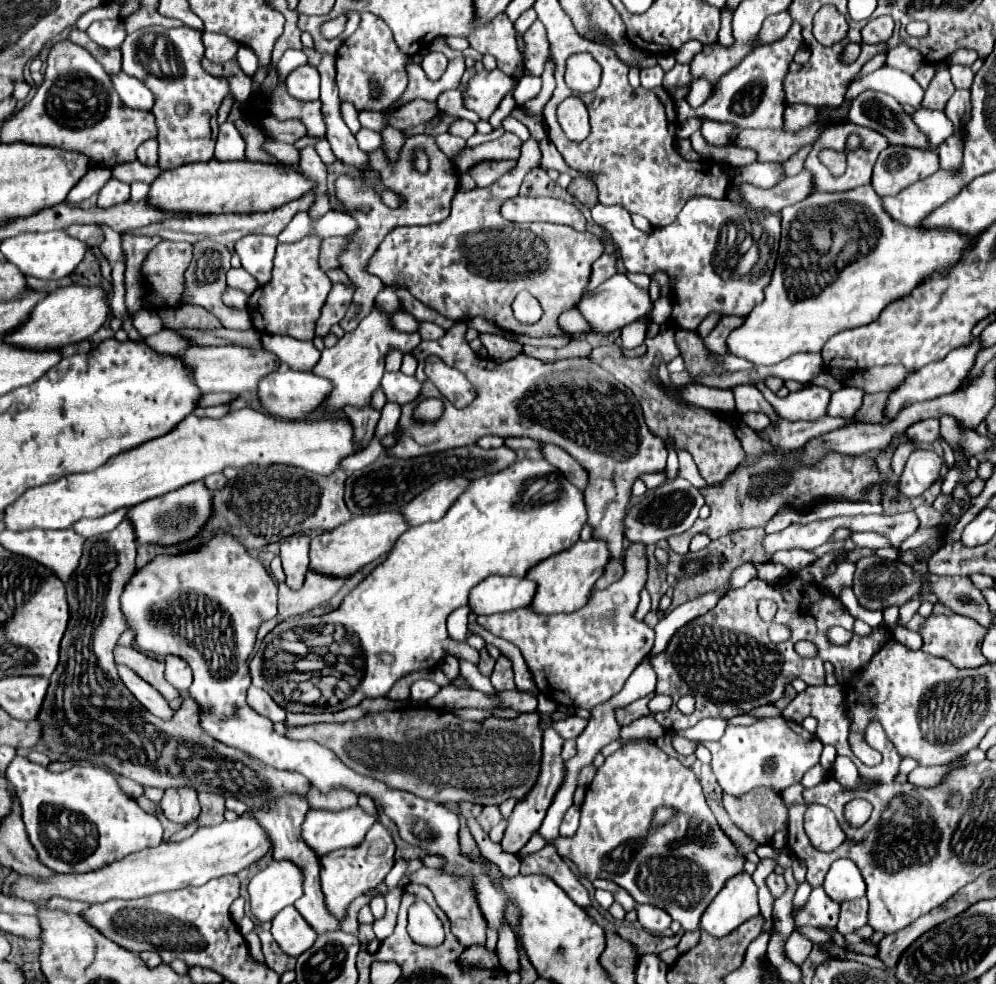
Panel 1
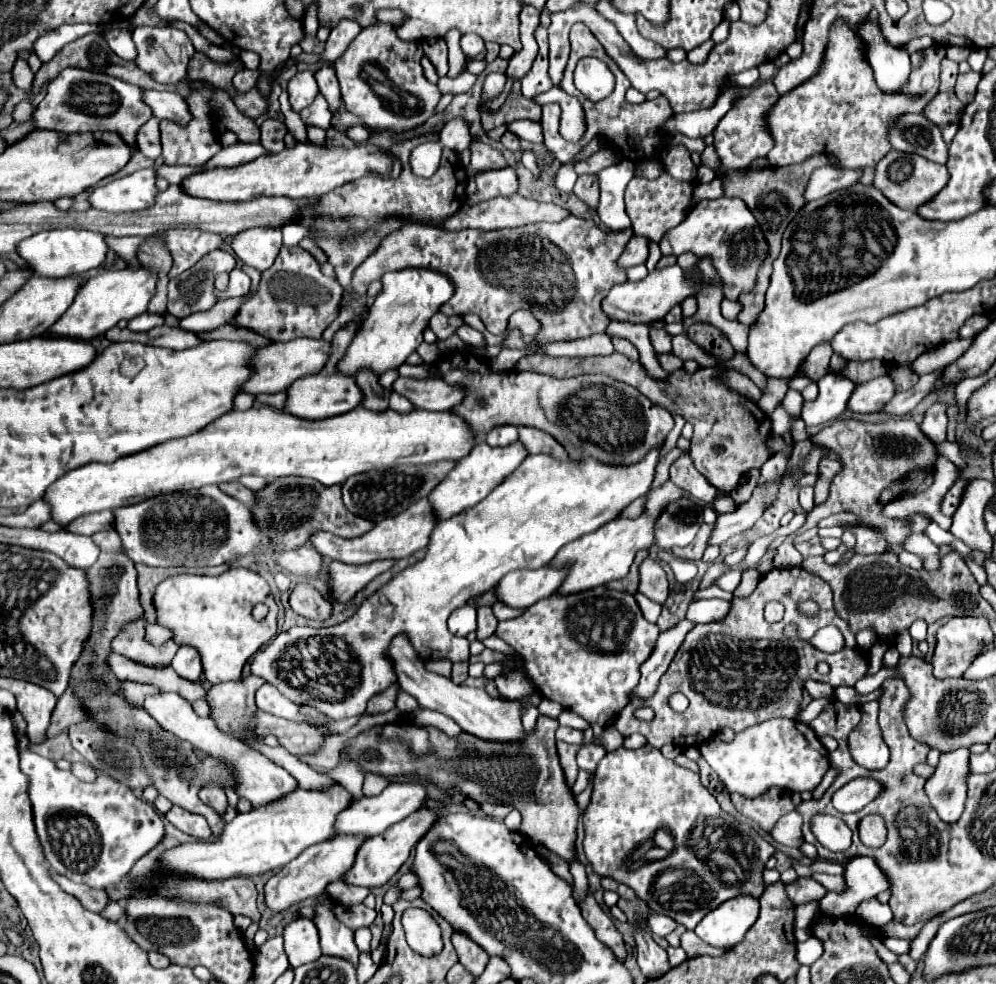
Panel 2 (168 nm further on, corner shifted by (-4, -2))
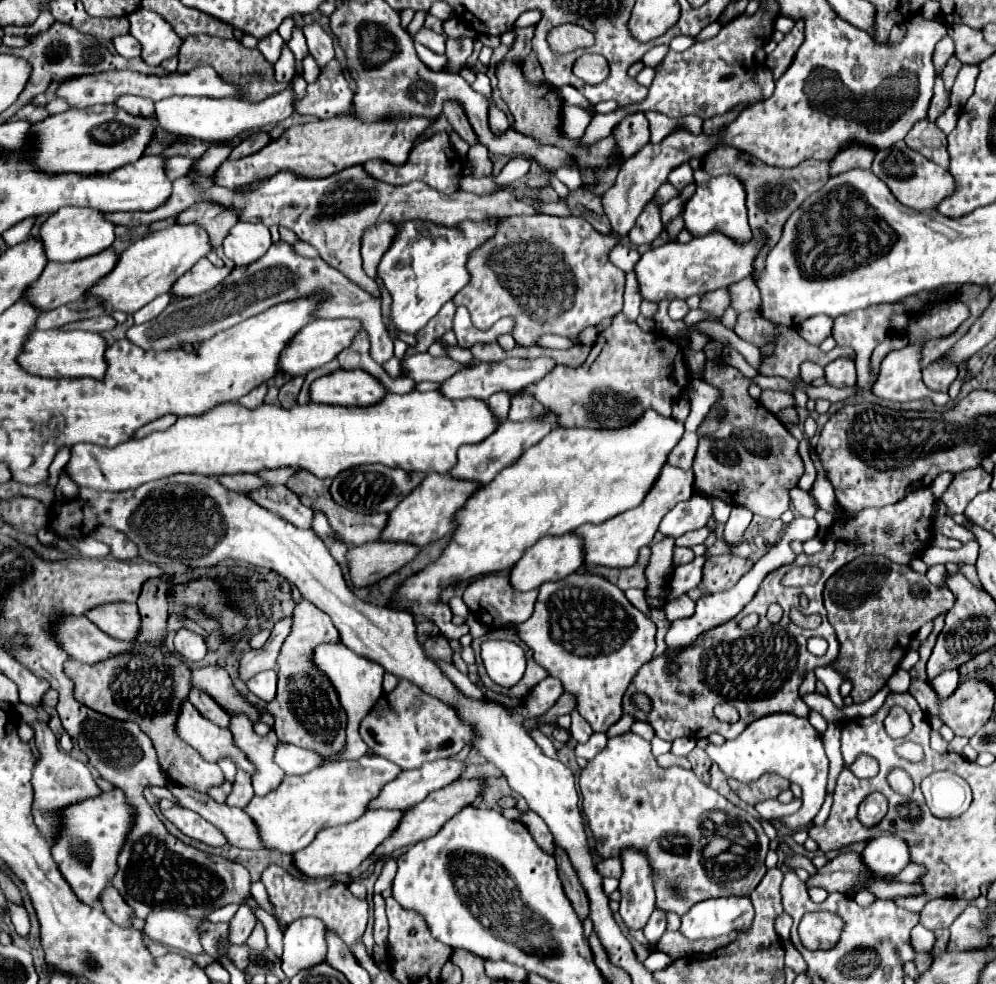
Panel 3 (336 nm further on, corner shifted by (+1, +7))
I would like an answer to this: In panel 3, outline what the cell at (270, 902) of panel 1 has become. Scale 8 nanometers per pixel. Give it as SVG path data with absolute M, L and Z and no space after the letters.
M378 809L378 811L366 811L362 817L358 817L356 821L348 825L322 829L306 849L292 853L292 865L308 879L326 879L340 873L348 875L356 871L360 863L370 857L376 845L380 845L380 841L384 841L384 837L388 837L392 829L396 829L400 817L402 817L402 811Z

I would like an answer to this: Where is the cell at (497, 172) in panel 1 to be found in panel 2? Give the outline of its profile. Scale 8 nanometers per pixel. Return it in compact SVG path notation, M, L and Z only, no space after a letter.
M475 140L475 142L471 142L469 148L471 148L471 164L469 164L467 172L471 172L471 174L483 172L483 170L499 170L499 168L507 166L501 152L497 152L495 148L491 148L485 142Z

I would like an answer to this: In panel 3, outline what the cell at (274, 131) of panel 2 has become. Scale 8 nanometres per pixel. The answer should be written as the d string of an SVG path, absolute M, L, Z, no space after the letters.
M256 131L256 133L250 133L248 137L244 137L232 151L230 159L240 159L240 157L246 157L246 155L252 155L256 151L260 151L264 145L270 143L270 135L266 131Z

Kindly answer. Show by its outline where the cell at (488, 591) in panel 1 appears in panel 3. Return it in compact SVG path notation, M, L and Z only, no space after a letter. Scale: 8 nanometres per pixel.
M566 533L566 535L560 535L560 537L544 537L544 539L540 539L510 569L510 585L516 591L532 591L532 589L538 589L542 583L560 581L560 579L576 573L576 569L580 569L582 561L584 561L582 545L584 543L580 541L580 537L576 537L572 533Z

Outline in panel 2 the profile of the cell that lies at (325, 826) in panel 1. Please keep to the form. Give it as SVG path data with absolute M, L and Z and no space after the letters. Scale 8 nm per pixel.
M405 782L405 784L391 784L377 796L363 796L355 804L351 804L347 810L343 810L337 816L335 830L337 834L367 834L377 836L385 832L389 826L401 822L409 814L417 812L427 798L427 788L421 782Z

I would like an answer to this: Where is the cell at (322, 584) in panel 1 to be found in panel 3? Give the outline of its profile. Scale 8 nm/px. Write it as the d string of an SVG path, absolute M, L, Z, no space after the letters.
M374 541L348 549L348 569L354 587L376 583L382 577L398 571L402 565L412 561L420 549L414 545L392 545L390 541Z

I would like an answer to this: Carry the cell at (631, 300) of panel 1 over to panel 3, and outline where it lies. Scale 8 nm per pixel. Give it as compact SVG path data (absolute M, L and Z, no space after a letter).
M710 233L704 237L694 237L686 245L664 243L660 247L648 249L634 267L638 293L644 301L660 303L662 299L688 299L692 295L704 295L708 291L728 287L752 273L752 261L760 247L762 241L758 239L738 245L720 233Z

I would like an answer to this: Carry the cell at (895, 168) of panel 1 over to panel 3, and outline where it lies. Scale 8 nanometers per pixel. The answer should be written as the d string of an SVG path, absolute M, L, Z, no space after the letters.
M898 141L896 145L876 153L872 163L872 173L888 185L892 195L902 205L908 205L910 209L916 209L916 211L932 209L938 201L942 201L954 189L954 181L950 181L950 173L946 169L932 163L930 159L924 159L920 153L912 151L904 141Z

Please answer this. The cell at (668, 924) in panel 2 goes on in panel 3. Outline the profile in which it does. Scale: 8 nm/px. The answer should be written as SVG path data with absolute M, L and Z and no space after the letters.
M654 909L648 925L644 927L644 935L650 943L658 941L666 929L666 911L664 909Z

